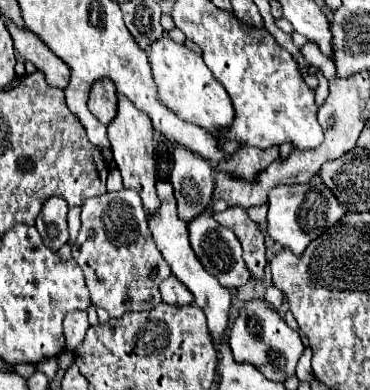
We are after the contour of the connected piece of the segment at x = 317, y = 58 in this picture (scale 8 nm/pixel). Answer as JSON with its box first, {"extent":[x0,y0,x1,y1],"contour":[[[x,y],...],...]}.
{"extent":[301,42,337,80],"contour":[[[307,42],[306,45],[301,48],[301,51],[307,62],[319,68],[328,80],[337,77],[334,64],[322,53],[315,43]]]}

